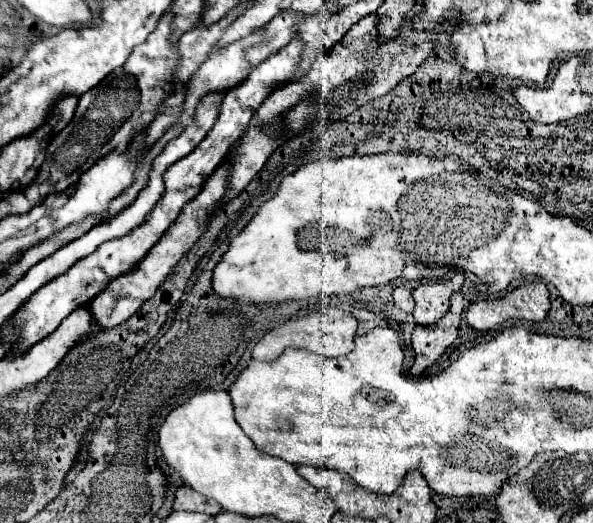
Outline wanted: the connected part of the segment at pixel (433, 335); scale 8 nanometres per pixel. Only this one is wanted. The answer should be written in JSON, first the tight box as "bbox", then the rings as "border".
{"bbox":[412,293,464,371],"border":[[[454,293],[450,303],[452,303],[450,313],[446,313],[438,323],[428,325],[428,327],[416,325],[412,333],[412,349],[416,353],[414,369],[418,371],[428,369],[458,337],[462,305],[464,305],[462,293]]]}

